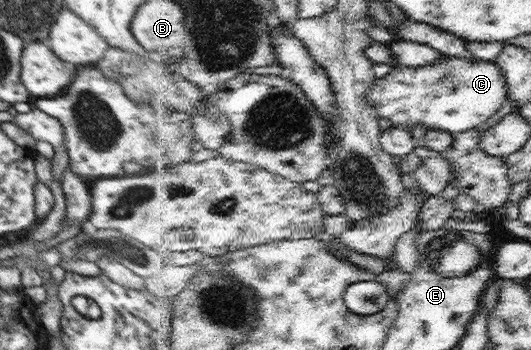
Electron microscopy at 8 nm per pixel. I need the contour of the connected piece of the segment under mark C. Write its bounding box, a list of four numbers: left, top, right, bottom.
[369,55,509,135]

